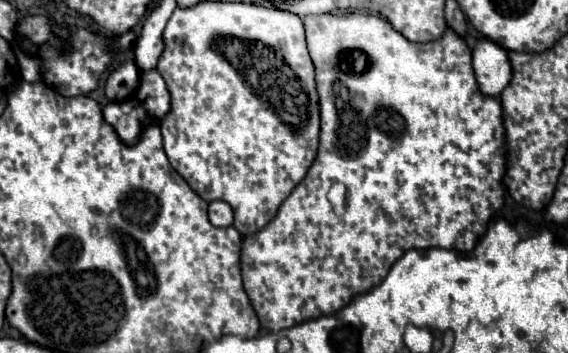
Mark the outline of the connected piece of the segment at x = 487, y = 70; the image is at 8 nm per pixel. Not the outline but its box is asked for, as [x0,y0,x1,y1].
[472,39,512,97]

